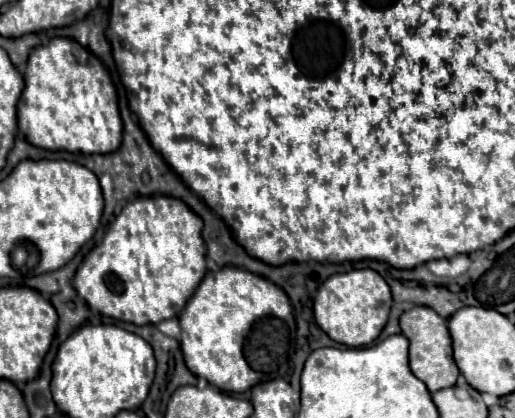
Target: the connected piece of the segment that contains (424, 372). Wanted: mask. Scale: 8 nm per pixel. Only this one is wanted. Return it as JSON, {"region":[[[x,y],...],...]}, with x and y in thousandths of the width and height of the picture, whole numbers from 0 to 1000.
{"region":[[[808,732],[777,756],[777,785],[781,785],[781,799],[796,813],[796,880],[804,900],[812,900],[827,919],[831,938],[847,938],[885,919],[893,890],[878,856],[878,809],[874,809],[866,766],[854,761],[831,732]]]}

